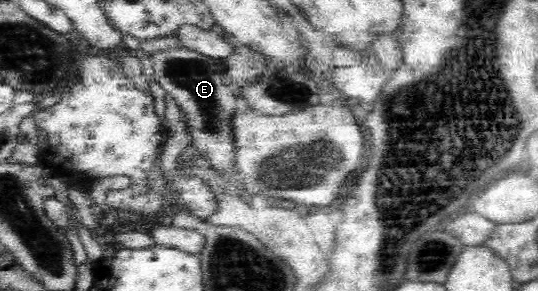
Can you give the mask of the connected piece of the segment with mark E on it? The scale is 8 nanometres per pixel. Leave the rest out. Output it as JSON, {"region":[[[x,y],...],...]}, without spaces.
{"region":[[[183,46],[160,49],[151,52],[148,57],[151,60],[151,65],[153,65],[156,81],[166,91],[167,95],[173,97],[175,103],[180,107],[181,114],[187,125],[187,131],[190,135],[190,141],[195,144],[195,148],[199,152],[203,152],[204,159],[208,159],[214,169],[229,166],[232,161],[232,139],[230,139],[230,135],[228,134],[228,121],[233,112],[236,111],[236,97],[232,94],[224,73],[219,74],[217,64],[215,64],[217,60]]]}

